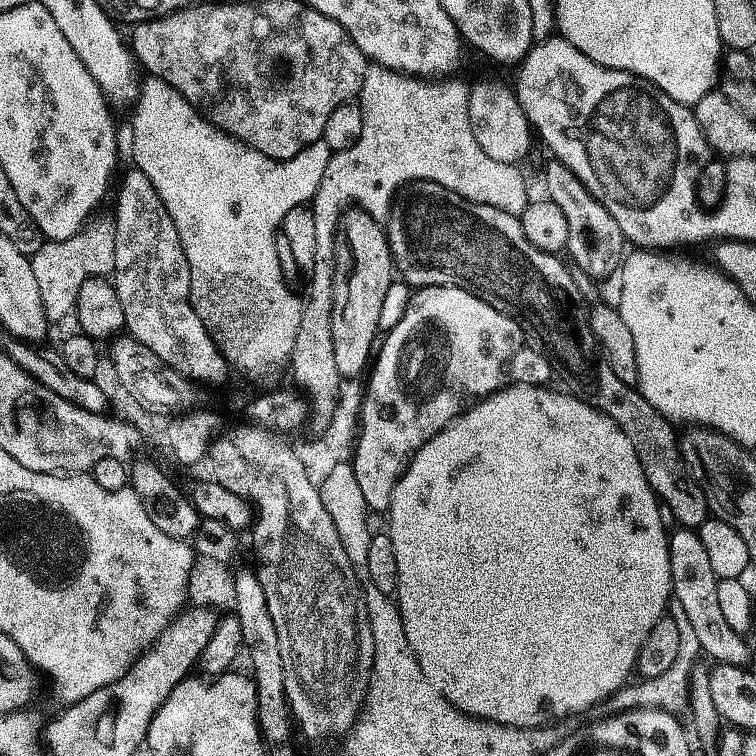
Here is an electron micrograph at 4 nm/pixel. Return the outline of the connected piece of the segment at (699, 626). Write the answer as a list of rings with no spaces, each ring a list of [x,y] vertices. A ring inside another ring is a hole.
[[[677,529],[669,537],[671,550],[672,590],[685,609],[685,613],[701,644],[703,655],[712,658],[712,662],[738,667],[747,667],[750,660],[750,650],[745,643],[745,637],[731,628],[723,615],[719,597],[718,584],[720,579],[714,572],[709,555],[700,535],[693,529]]]

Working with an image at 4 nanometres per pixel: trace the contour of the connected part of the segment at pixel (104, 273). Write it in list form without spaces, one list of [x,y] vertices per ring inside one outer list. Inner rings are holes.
[[[89,223],[88,227],[70,240],[57,240],[45,243],[45,248],[37,256],[31,257],[34,266],[34,278],[38,278],[38,286],[42,290],[42,302],[48,315],[49,321],[64,320],[76,311],[76,299],[80,296],[82,286],[86,286],[88,280],[108,278],[116,271],[116,230],[111,223]]]

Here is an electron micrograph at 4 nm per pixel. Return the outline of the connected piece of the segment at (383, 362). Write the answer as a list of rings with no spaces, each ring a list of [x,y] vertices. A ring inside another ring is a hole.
[[[464,286],[421,288],[413,295],[402,322],[385,335],[370,380],[368,378],[354,455],[350,460],[369,513],[391,513],[394,490],[408,471],[412,459],[477,402],[513,386],[544,386],[549,383],[547,380],[551,378],[553,368],[549,357],[524,344],[524,332],[519,322],[499,312],[504,310],[495,303],[487,302],[492,303]],[[487,336],[489,360],[488,368],[484,368],[484,339]]]

